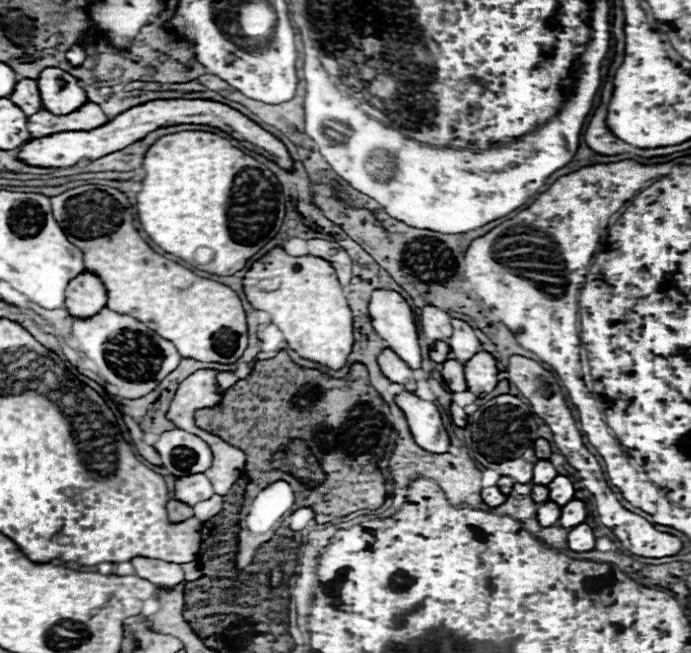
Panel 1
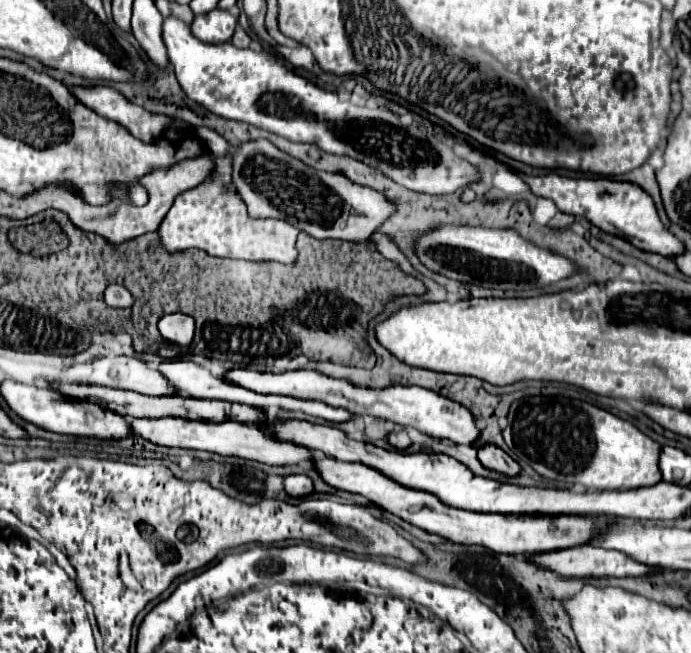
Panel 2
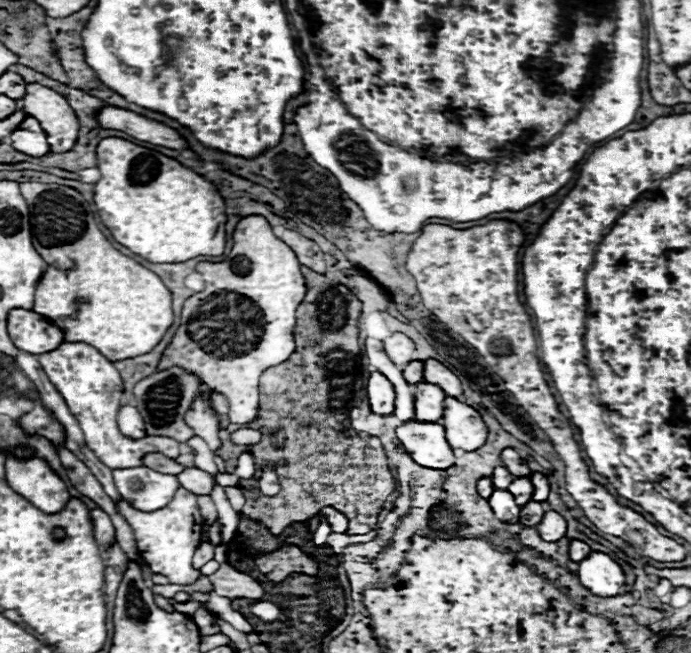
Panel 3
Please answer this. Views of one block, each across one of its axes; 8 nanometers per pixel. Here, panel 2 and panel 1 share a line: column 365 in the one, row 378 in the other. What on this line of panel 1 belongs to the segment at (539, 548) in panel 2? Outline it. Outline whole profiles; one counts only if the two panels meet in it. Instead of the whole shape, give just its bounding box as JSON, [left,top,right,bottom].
[464,352,498,398]

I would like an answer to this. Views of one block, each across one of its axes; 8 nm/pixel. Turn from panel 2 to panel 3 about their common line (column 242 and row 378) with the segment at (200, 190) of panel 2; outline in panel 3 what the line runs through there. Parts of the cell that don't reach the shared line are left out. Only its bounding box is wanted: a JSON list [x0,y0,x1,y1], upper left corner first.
[156,216,306,424]

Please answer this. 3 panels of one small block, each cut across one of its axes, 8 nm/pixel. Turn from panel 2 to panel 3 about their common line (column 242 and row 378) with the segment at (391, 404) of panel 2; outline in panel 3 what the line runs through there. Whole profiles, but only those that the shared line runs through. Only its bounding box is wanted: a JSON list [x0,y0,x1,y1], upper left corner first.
[368,372,394,416]

